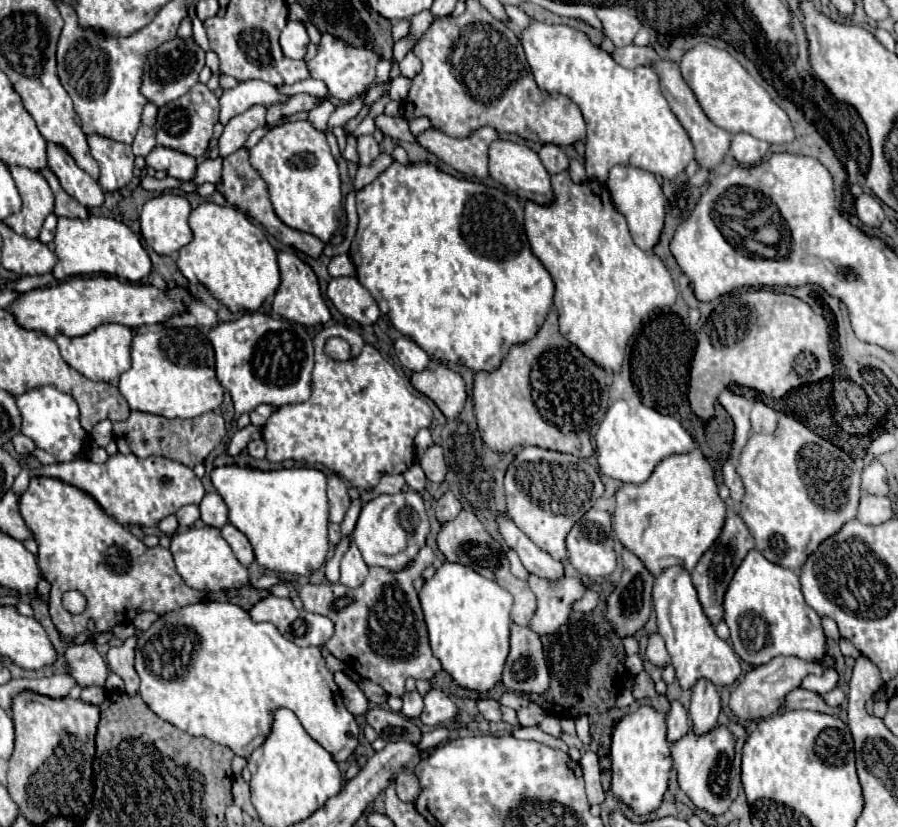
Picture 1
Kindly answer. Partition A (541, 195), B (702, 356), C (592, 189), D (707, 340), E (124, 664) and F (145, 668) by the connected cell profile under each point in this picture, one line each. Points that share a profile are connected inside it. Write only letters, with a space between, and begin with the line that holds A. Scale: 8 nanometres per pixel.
A
B D
C
E
F

